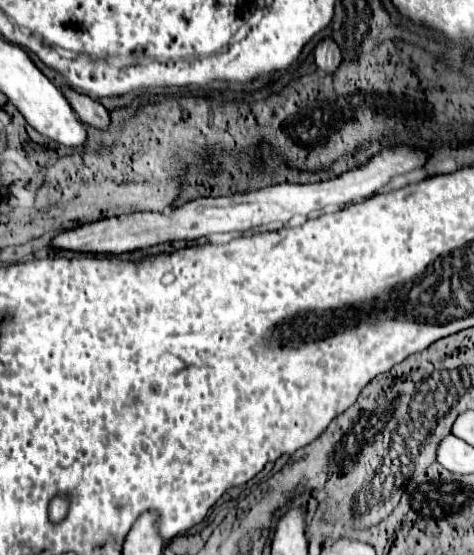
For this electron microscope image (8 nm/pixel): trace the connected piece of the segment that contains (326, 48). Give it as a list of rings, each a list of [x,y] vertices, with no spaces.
[[[322,39],[316,45],[314,57],[316,57],[316,67],[320,67],[326,73],[334,73],[342,61],[340,47],[338,43],[334,43],[334,39]]]

